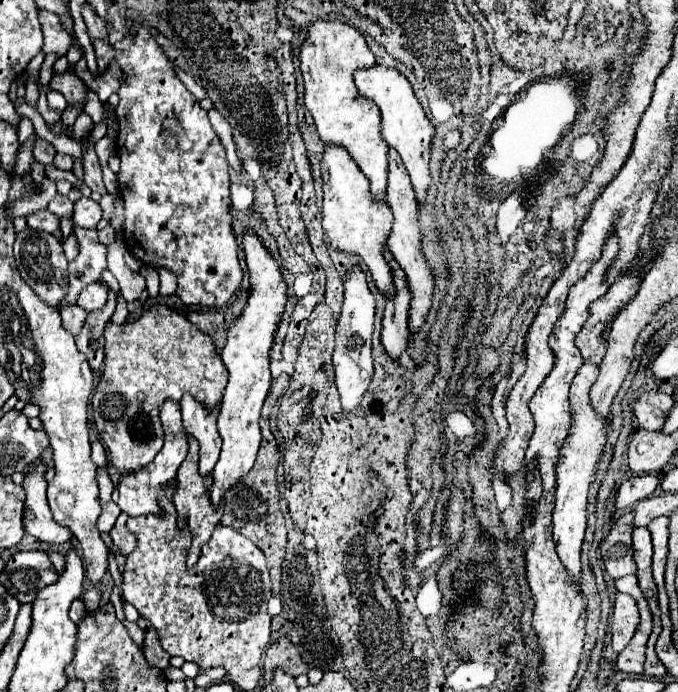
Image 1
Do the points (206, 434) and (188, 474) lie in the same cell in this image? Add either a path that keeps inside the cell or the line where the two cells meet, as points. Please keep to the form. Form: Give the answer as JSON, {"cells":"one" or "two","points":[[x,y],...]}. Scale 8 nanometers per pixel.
{"cells":"two","points":[[188,435],[194,436],[198,440],[200,446],[198,469],[200,470],[201,476],[212,475]]}

